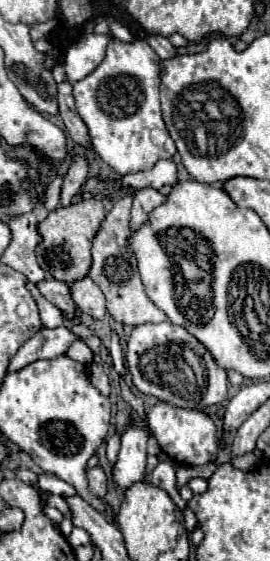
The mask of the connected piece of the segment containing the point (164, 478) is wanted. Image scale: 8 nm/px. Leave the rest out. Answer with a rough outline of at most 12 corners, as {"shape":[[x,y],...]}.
{"shape":[[159,463],[149,481],[173,499],[179,509],[187,503],[179,495],[173,465]]}

